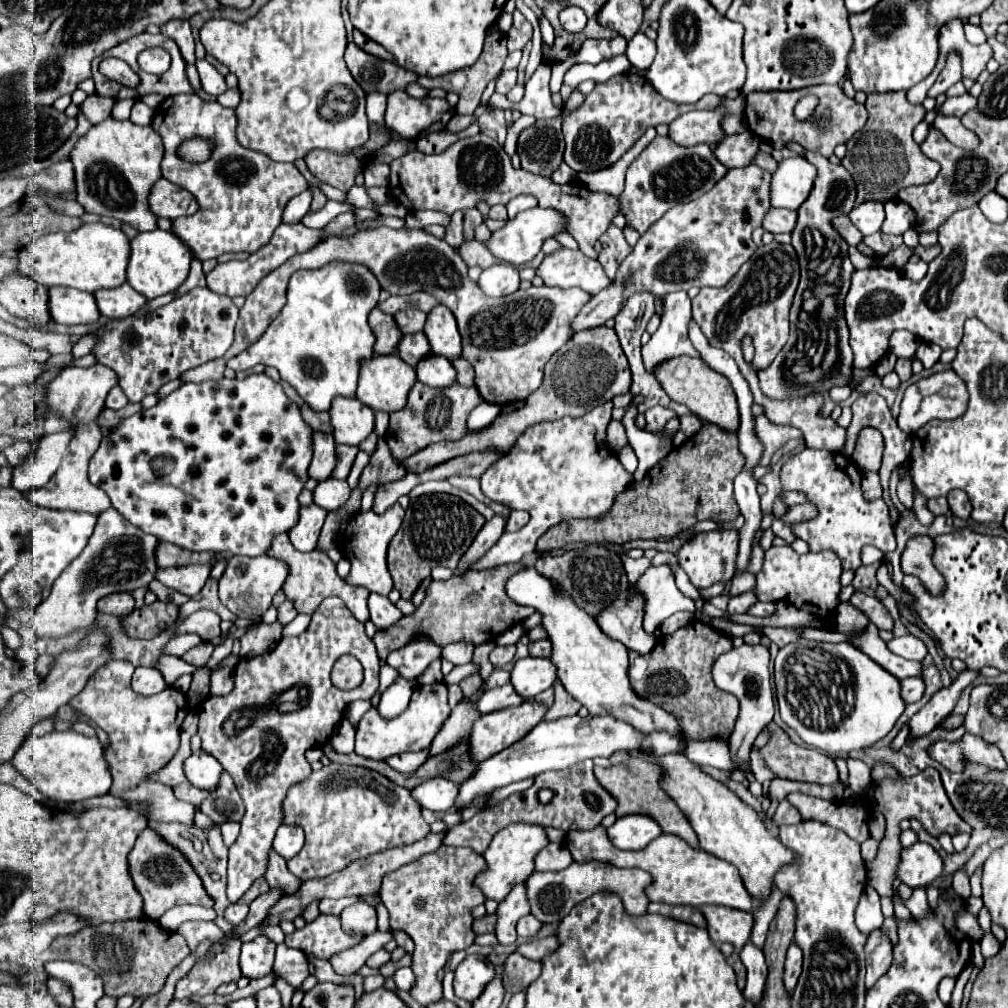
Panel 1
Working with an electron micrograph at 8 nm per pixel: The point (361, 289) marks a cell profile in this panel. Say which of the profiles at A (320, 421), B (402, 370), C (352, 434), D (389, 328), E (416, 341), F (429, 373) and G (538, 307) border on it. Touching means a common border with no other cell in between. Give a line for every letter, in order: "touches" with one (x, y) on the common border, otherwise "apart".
A: touches (315, 409)
B: touches (358, 373)
C: touches (340, 396)
D: touches (371, 330)
E: apart
F: apart
G: touches (287, 288)

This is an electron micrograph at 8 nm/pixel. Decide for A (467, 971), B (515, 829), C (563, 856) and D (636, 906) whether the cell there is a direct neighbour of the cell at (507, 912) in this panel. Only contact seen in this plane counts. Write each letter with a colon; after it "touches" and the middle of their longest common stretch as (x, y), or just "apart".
A: apart
B: touches (510, 891)
C: apart
D: touches (525, 898)

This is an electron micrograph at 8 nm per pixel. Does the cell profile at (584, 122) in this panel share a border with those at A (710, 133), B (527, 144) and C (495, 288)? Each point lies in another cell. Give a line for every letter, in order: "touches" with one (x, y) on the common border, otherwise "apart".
A: touches (693, 110)
B: touches (563, 139)
C: apart

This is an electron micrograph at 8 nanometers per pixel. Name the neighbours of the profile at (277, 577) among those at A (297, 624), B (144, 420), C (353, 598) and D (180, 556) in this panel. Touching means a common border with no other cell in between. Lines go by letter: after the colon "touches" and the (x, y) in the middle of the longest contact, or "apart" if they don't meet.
A: apart
B: touches (247, 555)
C: touches (282, 562)
D: apart

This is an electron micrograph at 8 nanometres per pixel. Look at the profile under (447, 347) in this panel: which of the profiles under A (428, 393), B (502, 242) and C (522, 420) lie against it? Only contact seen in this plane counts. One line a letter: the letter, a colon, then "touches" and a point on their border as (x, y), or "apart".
A: apart
B: apart
C: apart

